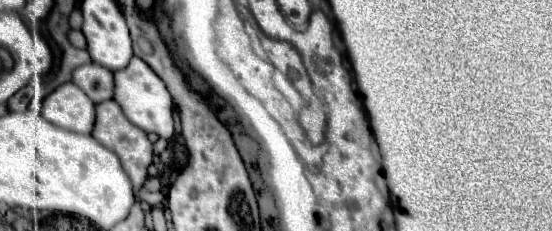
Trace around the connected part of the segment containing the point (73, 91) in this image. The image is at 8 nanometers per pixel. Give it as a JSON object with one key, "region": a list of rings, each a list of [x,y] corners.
{"region":[[[64,82],[42,102],[42,116],[60,128],[90,134],[94,126],[94,102],[74,82]]]}

